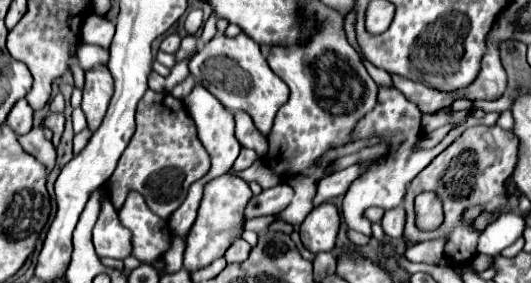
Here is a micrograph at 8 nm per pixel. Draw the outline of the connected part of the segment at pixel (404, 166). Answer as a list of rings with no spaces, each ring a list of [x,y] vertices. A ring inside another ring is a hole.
[[[378,87],[378,101],[370,113],[366,113],[356,125],[352,127],[350,139],[352,141],[366,141],[366,139],[380,139],[382,145],[386,145],[386,153],[372,159],[372,161],[360,161],[364,171],[360,177],[350,185],[344,203],[342,203],[342,215],[350,229],[360,231],[368,237],[370,233],[370,221],[364,217],[368,207],[380,207],[380,209],[394,209],[404,203],[406,189],[410,181],[444,149],[446,149],[460,134],[470,126],[484,124],[493,126],[496,124],[500,113],[486,113],[484,118],[476,119],[469,117],[463,124],[456,125],[443,138],[443,140],[432,149],[418,149],[418,143],[422,139],[422,111],[408,101],[396,87]]]

